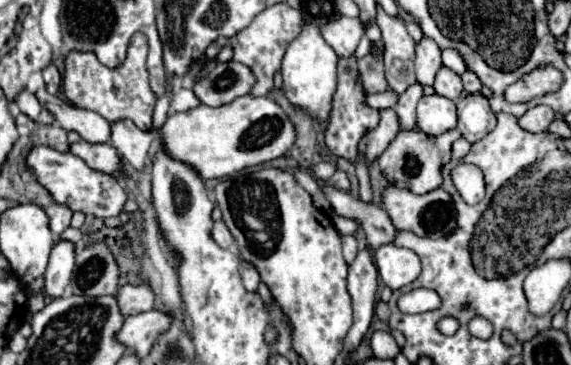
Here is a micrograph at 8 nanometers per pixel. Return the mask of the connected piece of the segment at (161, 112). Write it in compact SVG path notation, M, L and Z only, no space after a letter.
M163 95L163 97L157 101L157 107L155 107L155 121L153 121L153 125L155 125L155 127L161 127L161 123L163 123L165 117L167 117L167 113L169 113L169 97Z

